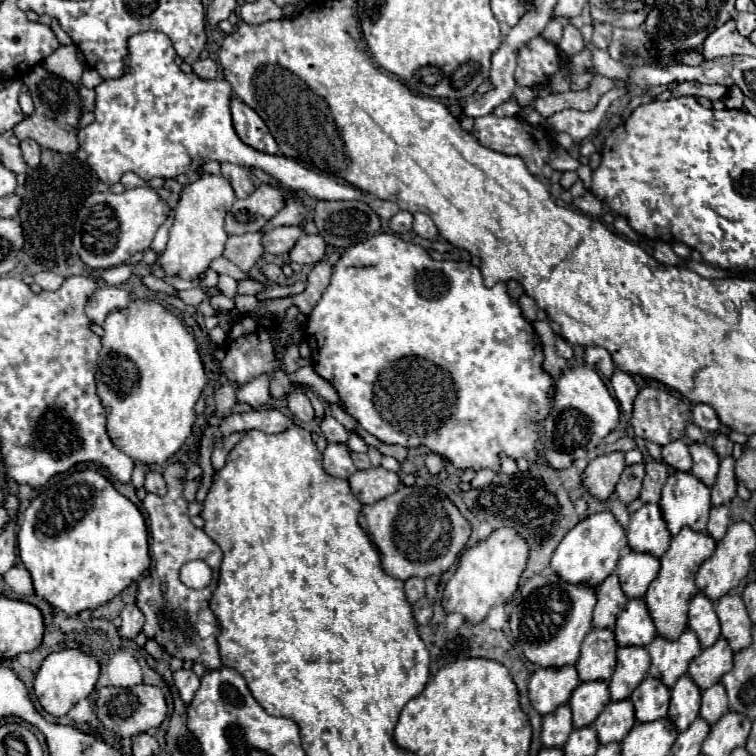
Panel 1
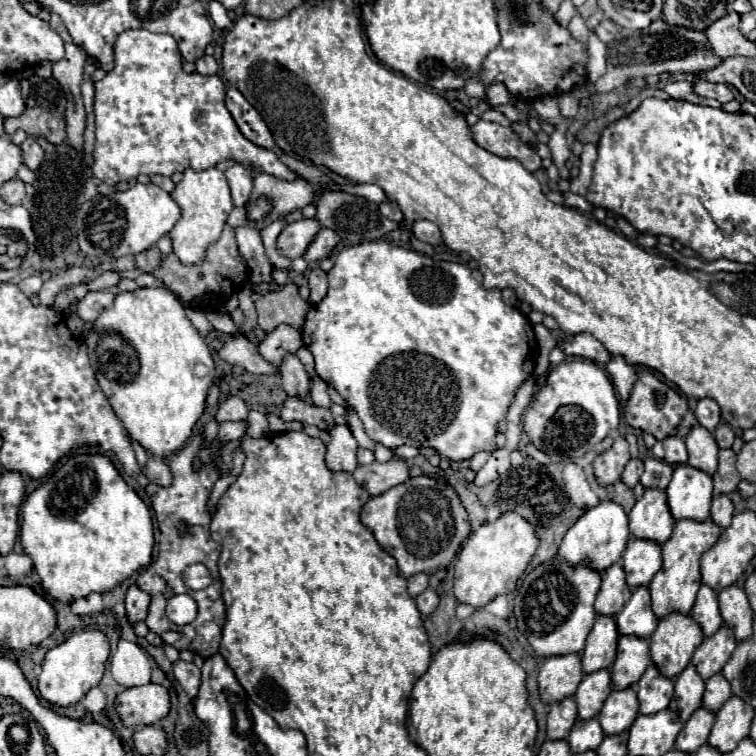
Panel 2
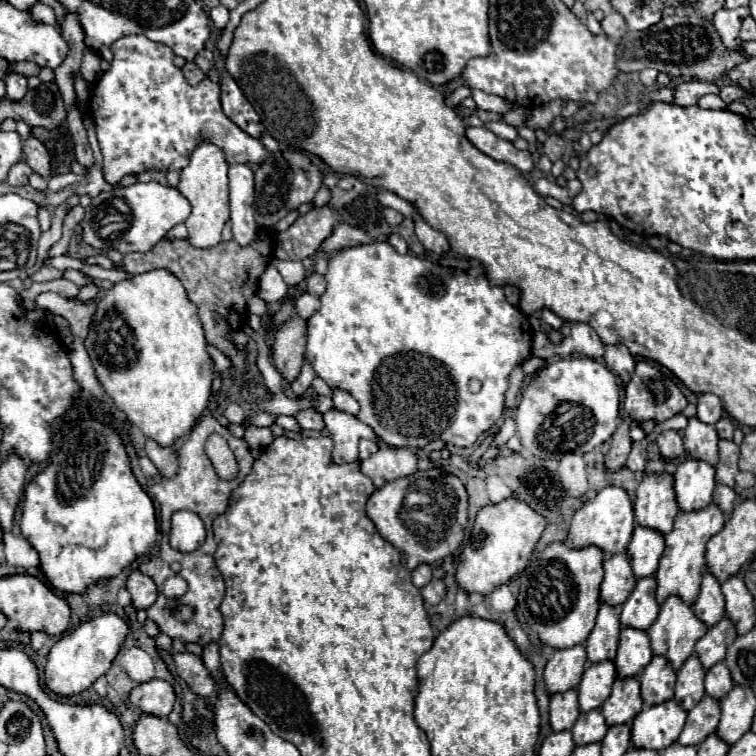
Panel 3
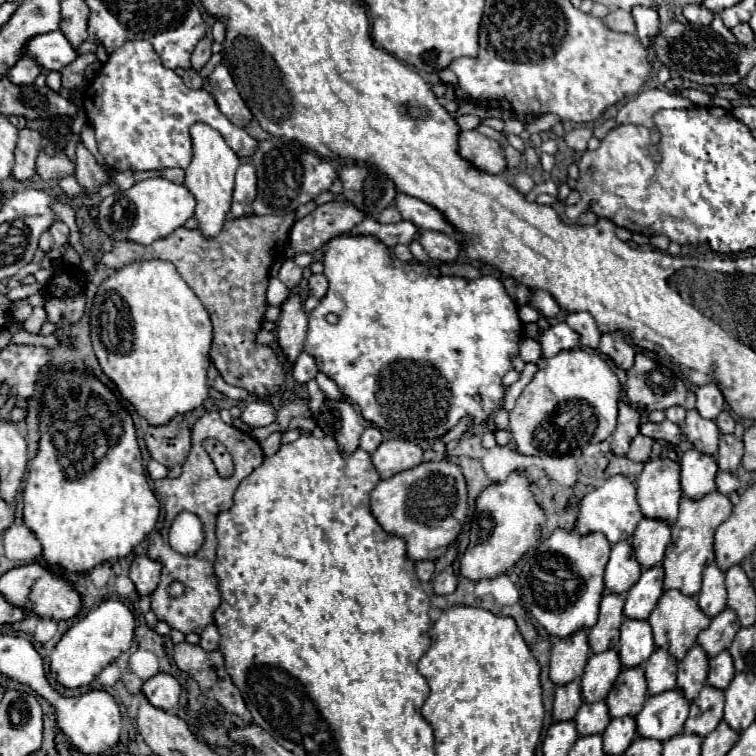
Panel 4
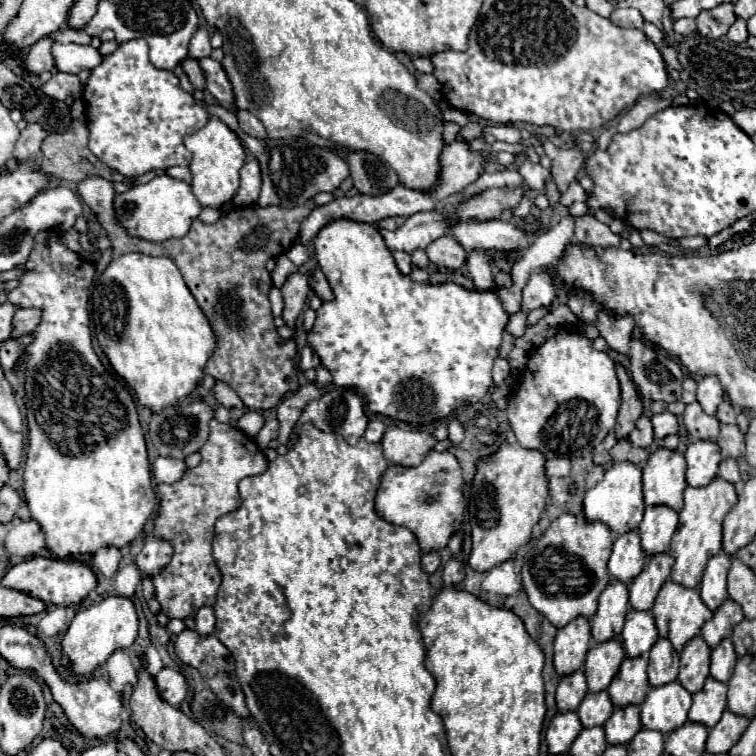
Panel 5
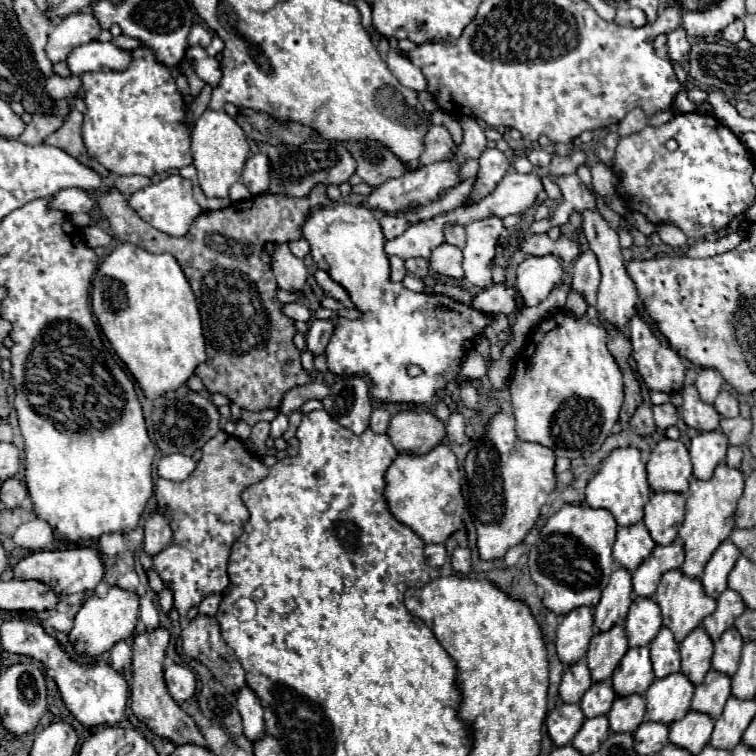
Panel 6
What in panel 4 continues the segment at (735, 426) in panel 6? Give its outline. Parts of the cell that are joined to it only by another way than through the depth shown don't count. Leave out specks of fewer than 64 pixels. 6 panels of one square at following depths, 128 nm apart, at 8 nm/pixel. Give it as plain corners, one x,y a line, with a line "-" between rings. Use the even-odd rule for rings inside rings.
722,434
720,436
720,448
716,454
716,462
718,462
718,470
722,472
736,472
740,466
744,454
744,446
742,440
738,440
734,434

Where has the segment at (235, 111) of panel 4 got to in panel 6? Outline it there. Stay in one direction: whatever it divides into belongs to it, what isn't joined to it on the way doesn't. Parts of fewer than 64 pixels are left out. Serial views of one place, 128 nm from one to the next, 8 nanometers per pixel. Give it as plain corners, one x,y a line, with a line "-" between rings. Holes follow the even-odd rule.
188,48
186,52
186,60
192,64
194,72
206,82
210,84
212,88
218,86
220,78
222,78
222,70
220,70
220,64
216,58
208,58
206,50
204,48

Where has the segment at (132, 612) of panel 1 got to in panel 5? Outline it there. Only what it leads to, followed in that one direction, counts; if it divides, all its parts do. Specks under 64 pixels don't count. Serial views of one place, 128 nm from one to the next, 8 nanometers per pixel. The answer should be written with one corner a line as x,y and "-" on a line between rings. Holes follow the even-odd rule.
150,538
148,542
144,542
144,548
138,552
134,562
142,572
142,576
154,578
168,566
170,556
172,556
172,546
166,540

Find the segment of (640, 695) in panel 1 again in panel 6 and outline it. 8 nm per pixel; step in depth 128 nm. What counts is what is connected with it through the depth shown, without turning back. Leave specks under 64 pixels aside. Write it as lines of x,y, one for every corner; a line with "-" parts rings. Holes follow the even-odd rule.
662,628
658,632
658,636
650,642
650,658
652,658
656,678
664,678
664,676
670,676
672,672
680,670
678,642
674,640
674,636
668,628

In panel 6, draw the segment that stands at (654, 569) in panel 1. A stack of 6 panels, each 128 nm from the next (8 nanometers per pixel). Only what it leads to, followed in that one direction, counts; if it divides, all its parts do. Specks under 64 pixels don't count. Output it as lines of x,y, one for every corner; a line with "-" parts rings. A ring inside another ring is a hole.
652,492
644,508
644,526
656,544
670,544
676,540
678,528
684,522
684,494

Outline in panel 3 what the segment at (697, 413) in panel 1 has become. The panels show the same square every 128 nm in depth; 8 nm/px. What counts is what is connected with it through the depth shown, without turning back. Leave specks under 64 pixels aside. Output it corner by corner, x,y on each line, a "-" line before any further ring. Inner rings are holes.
714,394
698,396
698,420
704,424
716,424
722,418
722,402

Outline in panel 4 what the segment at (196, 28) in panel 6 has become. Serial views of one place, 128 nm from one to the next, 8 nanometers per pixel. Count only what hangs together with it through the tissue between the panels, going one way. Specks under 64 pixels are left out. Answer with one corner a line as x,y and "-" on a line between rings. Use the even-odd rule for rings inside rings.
208,38
200,40
200,44
198,44
196,50
192,52
192,68
194,68
194,70
200,70
200,68
210,60
210,56
212,56
210,46
212,46
212,42
210,42

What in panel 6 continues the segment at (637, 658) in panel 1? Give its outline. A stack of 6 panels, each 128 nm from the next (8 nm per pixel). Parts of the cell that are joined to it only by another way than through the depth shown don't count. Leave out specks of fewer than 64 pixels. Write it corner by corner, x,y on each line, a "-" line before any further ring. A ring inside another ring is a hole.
636,598
628,612
624,630
630,648
648,646
662,628
660,606
652,598

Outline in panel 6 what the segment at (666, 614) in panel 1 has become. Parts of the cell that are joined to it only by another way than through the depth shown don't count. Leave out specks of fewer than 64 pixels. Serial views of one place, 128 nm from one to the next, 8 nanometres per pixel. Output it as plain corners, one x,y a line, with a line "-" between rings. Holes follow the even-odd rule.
720,464
708,482
690,480
690,492
686,498
686,518
678,530
678,540
684,544
684,564
680,572
690,578
700,578
706,562
712,558
714,550
730,536
734,528
734,510
744,490
744,476
736,468

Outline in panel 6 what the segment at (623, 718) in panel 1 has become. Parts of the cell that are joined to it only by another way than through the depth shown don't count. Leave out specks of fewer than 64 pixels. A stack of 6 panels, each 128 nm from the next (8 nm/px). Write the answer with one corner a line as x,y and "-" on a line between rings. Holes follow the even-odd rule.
630,648
612,674
616,696
644,694
654,682
654,670
648,648

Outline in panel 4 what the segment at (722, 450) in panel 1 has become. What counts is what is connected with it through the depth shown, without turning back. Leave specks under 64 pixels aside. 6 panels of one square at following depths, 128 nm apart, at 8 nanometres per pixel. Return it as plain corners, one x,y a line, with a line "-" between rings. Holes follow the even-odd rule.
726,410
718,416
716,424
718,424
718,428
720,428
722,434
732,434
732,432
734,432
734,418
732,418
730,412
726,412

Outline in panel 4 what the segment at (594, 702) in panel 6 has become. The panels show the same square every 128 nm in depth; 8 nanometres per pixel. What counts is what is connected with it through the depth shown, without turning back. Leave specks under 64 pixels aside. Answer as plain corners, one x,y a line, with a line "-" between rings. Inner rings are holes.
604,702
582,704
574,722
576,722
576,730
580,736
602,734
610,722
610,714
608,714
608,708

